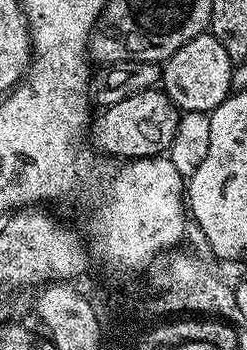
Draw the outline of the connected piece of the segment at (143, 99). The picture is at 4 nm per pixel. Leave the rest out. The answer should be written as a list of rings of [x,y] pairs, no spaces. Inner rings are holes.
[[[153,89],[136,93],[122,101],[107,106],[102,116],[92,123],[92,139],[98,142],[99,152],[115,155],[115,160],[152,159],[169,152],[176,137],[180,112],[165,91]]]

